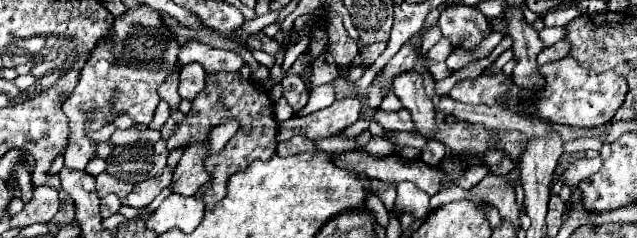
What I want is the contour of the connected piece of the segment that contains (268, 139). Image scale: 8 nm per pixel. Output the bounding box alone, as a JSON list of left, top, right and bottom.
[168,74,278,206]

